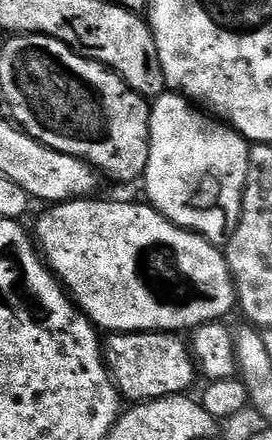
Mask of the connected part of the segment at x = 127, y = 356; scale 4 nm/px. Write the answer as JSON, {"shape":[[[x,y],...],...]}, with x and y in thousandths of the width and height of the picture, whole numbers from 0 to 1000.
{"shape":[[[441,755],[386,773],[386,816],[401,852],[426,882],[482,914],[588,909],[691,889],[724,855],[724,827],[706,793],[669,782],[654,761],[625,755]]]}

